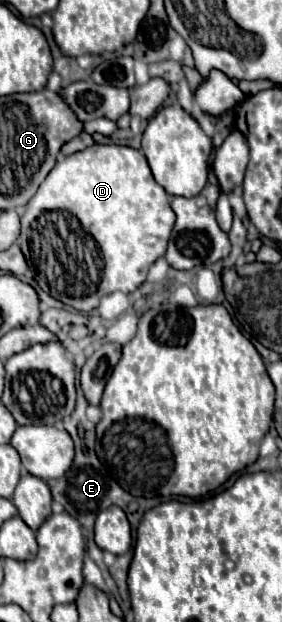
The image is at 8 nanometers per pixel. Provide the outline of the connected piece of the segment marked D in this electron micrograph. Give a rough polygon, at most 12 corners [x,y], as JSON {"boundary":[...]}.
{"boundary":[[141,150],[57,160],[17,246],[79,312],[131,294],[175,214]]}

